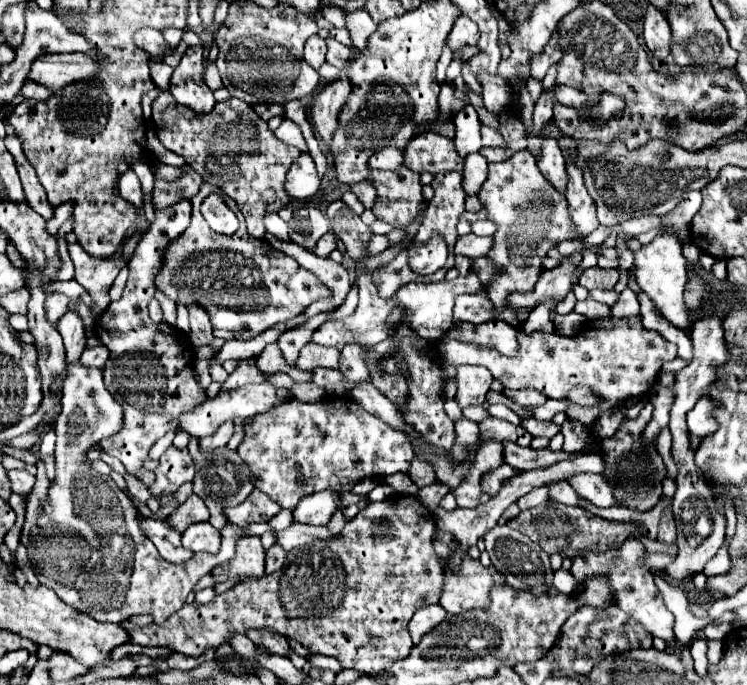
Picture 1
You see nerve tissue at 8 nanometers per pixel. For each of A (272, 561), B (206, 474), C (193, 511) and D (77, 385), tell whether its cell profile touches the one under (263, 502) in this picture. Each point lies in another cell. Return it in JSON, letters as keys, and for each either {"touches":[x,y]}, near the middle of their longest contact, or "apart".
{"A":"apart","B":{"touches":[237,505]},"C":"apart","D":{"touches":[246,525]}}

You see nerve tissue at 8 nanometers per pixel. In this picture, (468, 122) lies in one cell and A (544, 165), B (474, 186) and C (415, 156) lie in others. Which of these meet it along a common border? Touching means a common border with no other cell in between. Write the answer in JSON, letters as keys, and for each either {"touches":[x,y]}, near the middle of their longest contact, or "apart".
{"A":"apart","B":{"touches":[470,154]},"C":{"touches":[456,151]}}

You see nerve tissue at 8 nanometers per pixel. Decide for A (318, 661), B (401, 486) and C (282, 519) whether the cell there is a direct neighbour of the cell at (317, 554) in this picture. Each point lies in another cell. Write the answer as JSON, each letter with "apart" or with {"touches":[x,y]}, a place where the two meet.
{"A":{"touches":[336,659]},"B":{"touches":[406,495]},"C":"apart"}

